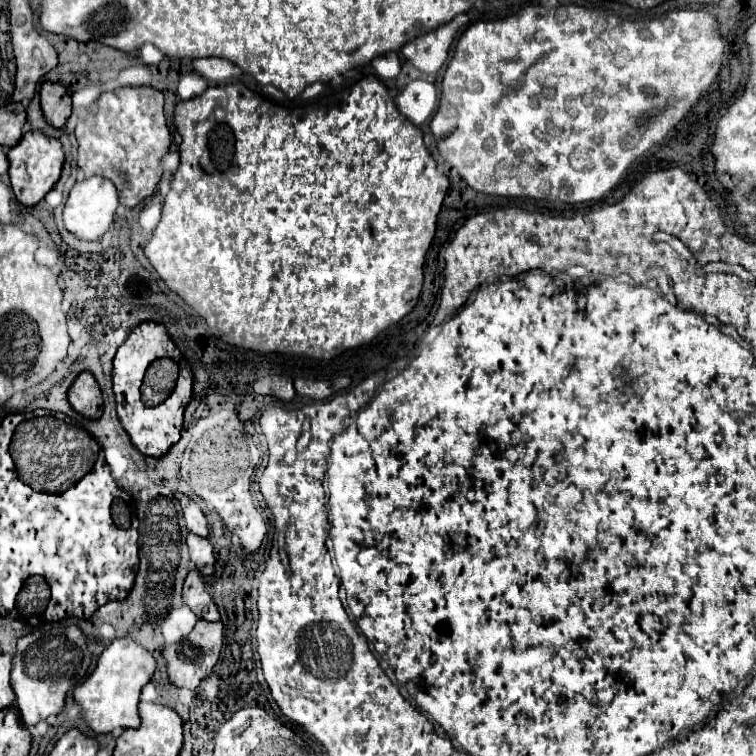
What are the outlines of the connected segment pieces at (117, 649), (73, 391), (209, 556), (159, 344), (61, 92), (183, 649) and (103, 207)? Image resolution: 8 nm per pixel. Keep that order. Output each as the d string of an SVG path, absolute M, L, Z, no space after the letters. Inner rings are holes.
M118 637L106 647L96 663L96 669L88 677L88 681L82 681L74 689L74 699L84 709L86 723L96 733L110 733L116 727L138 727L140 715L138 715L138 703L140 703L140 691L142 687L152 679L156 671L156 659L154 655L144 649L134 637Z
M82 371L68 391L68 401L74 411L88 419L100 419L102 415L102 393L90 371Z
M188 533L186 543L188 543L188 549L190 549L192 563L202 571L202 575L210 575L214 571L214 563L216 563L214 549L212 549L210 541L206 537Z
M154 321L140 323L128 335L128 339L120 345L120 349L114 357L114 371L112 371L118 417L120 417L122 427L128 431L132 443L136 445L136 449L140 453L150 455L150 457L160 457L180 439L184 409L186 409L186 405L190 403L190 397L192 397L192 379L194 379L194 375L192 375L188 361L182 357L182 353L178 351L174 341L170 339L166 327L160 325L160 323L154 323ZM158 357L174 359L180 365L180 377L178 377L178 383L176 383L172 395L164 403L160 403L156 407L146 407L140 401L140 385L142 385L142 377L144 377L148 365L152 361L156 361Z
M44 81L40 89L40 101L46 121L52 127L64 127L70 117L70 105L72 105L68 87L64 83Z
M200 619L196 623L196 627L192 629L192 633L182 639L178 645L166 645L162 649L162 655L166 659L168 665L168 673L170 673L170 681L178 687L188 687L194 689L198 687L198 683L212 671L212 667L216 665L218 657L220 657L220 649L222 649L222 641L224 641L224 627L220 621L210 623Z
M96 175L96 177L90 177L90 179L78 181L72 187L68 201L66 201L66 207L64 207L64 225L78 239L96 241L108 231L108 227L114 219L116 207L118 207L118 193L116 193L114 183L110 183L110 179L102 179L102 177Z

